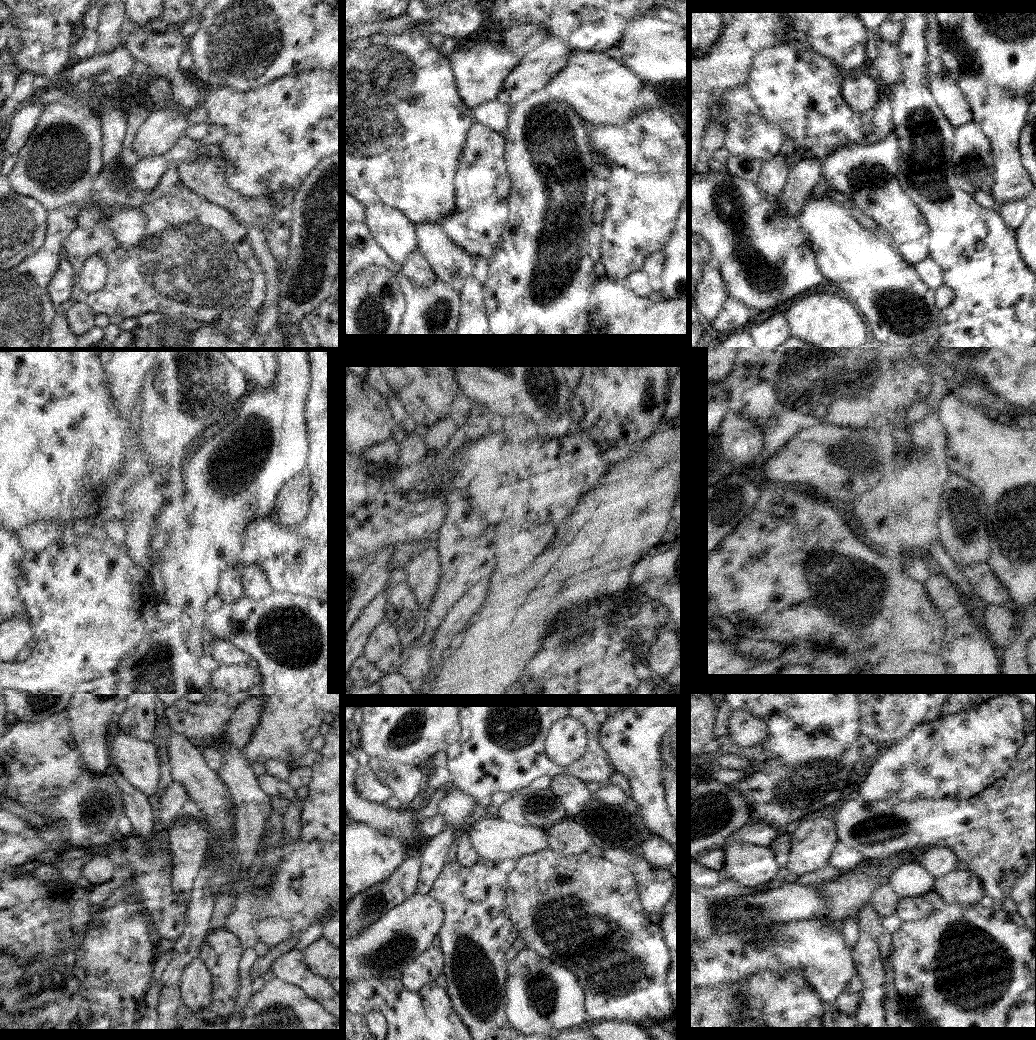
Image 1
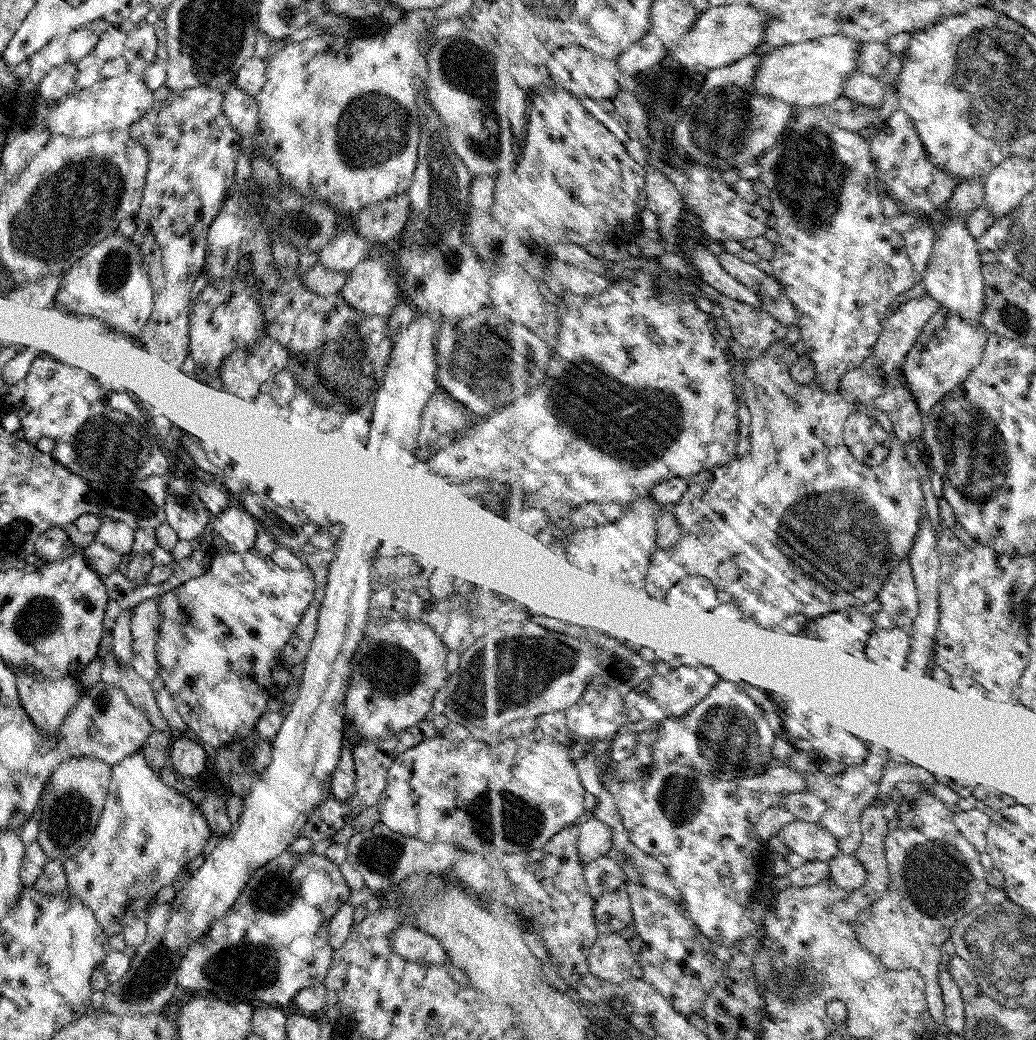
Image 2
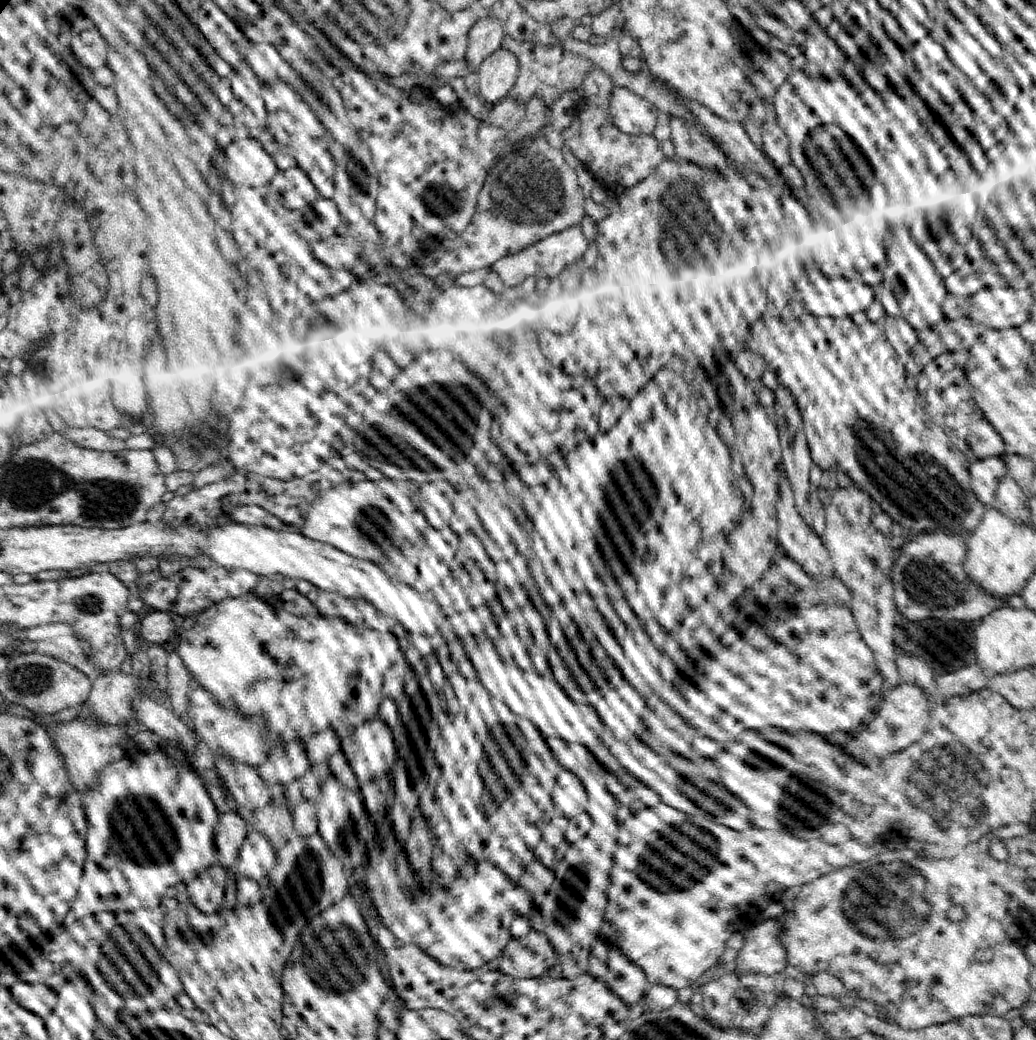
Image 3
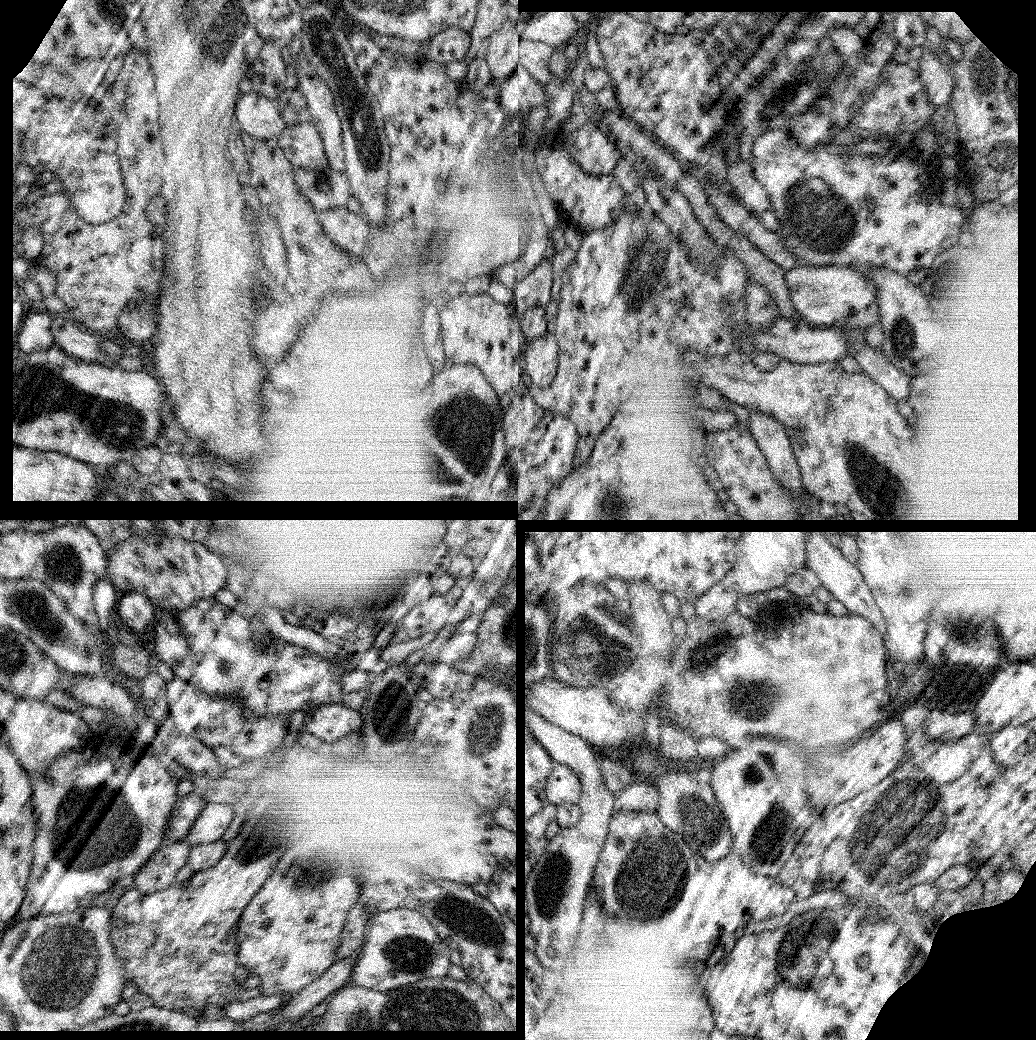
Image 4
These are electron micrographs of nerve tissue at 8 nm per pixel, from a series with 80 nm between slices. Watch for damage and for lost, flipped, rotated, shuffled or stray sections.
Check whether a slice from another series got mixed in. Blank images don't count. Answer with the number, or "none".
none

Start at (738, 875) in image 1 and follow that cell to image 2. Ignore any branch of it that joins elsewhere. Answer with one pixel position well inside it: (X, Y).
(236, 530)

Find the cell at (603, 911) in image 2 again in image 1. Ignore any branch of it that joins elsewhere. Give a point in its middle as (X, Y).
(381, 649)

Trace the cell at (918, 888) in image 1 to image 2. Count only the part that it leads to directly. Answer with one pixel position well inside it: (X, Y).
(115, 535)

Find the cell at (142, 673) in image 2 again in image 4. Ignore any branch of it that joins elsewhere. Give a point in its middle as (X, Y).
(216, 720)

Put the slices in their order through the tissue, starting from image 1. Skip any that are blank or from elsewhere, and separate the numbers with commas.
1, 4, 3, 2

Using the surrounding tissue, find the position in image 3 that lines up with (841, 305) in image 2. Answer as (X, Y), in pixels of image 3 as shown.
(824, 371)

